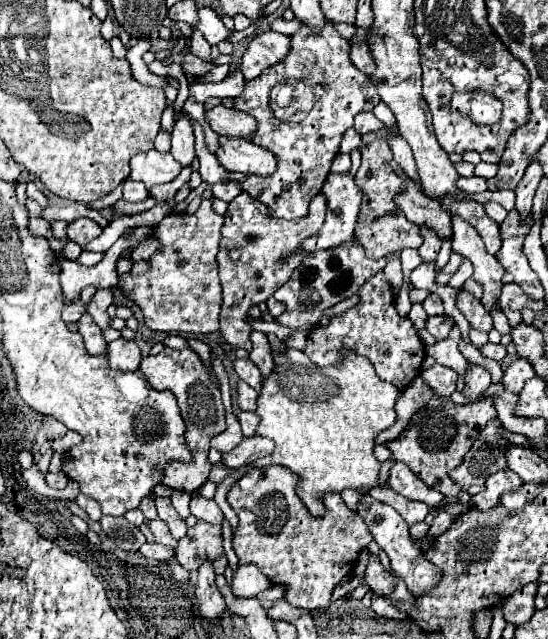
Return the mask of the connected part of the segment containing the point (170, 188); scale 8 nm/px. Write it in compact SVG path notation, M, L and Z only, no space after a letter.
M191 165L185 167L185 170L180 172L179 176L177 176L173 182L163 184L163 186L153 186L153 188L149 188L149 196L151 196L151 198L165 198L165 200L167 200L167 198L173 198L173 196L177 194L177 190L179 190L183 184L189 182L192 172Z

